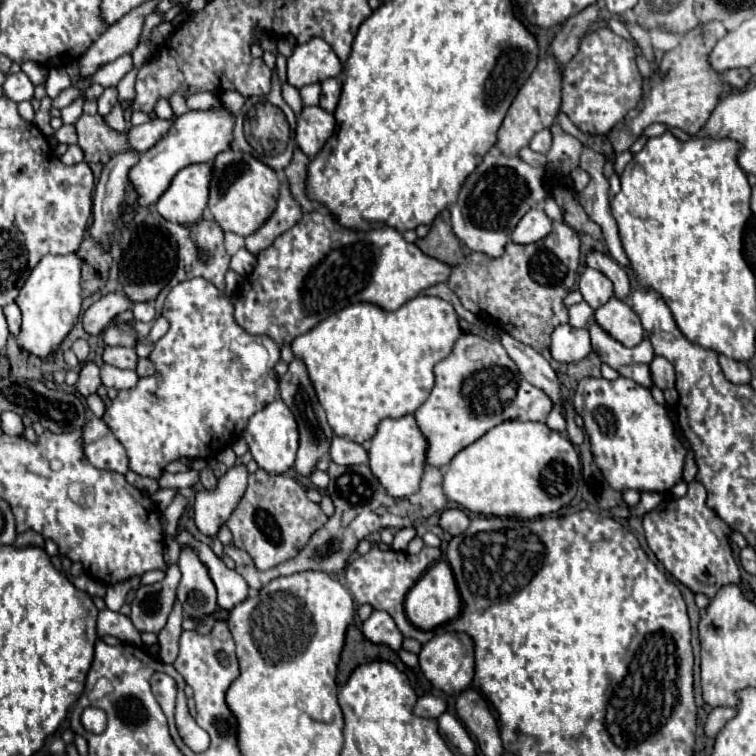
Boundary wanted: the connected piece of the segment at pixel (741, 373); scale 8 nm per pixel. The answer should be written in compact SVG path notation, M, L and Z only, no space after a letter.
M720 355L720 367L722 367L726 379L736 385L744 385L750 381L750 371L748 371L746 363L740 363L740 361L728 359L726 355Z

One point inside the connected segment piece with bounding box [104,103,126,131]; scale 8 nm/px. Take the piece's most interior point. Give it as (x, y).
(116, 120)

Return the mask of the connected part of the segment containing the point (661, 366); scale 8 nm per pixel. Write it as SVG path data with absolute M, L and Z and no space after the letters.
M654 357L650 369L652 369L652 375L654 375L656 387L660 387L660 389L672 389L674 387L676 373L674 373L674 367L672 367L672 363L668 359Z

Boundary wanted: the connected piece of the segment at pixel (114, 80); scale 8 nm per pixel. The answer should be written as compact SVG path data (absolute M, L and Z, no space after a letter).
M122 55L118 57L114 63L108 63L106 67L102 67L102 71L98 71L98 75L94 75L94 79L90 79L90 83L72 83L76 89L86 89L90 87L94 81L104 79L104 87L116 87L120 83L120 79L132 71L132 57L130 55Z

